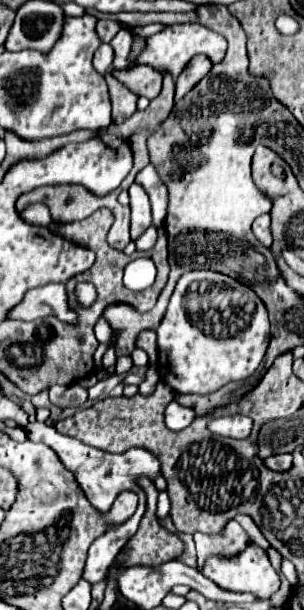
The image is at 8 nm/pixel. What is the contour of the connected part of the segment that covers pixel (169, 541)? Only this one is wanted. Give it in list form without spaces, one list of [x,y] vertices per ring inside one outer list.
[[[141,476],[141,478],[137,478],[137,484],[139,484],[139,486],[143,488],[143,492],[147,494],[147,512],[145,512],[145,516],[143,516],[143,520],[141,520],[141,524],[139,524],[137,534],[125,544],[125,548],[123,548],[121,554],[115,558],[115,562],[111,564],[111,568],[123,570],[123,568],[131,568],[131,566],[159,566],[159,564],[165,564],[167,560],[155,560],[155,558],[171,558],[171,560],[177,560],[177,558],[185,552],[185,542],[183,542],[179,536],[171,534],[171,532],[159,522],[159,518],[157,518],[157,514],[155,514],[157,488],[155,488],[153,480],[151,480],[151,478],[147,480],[147,476]]]

